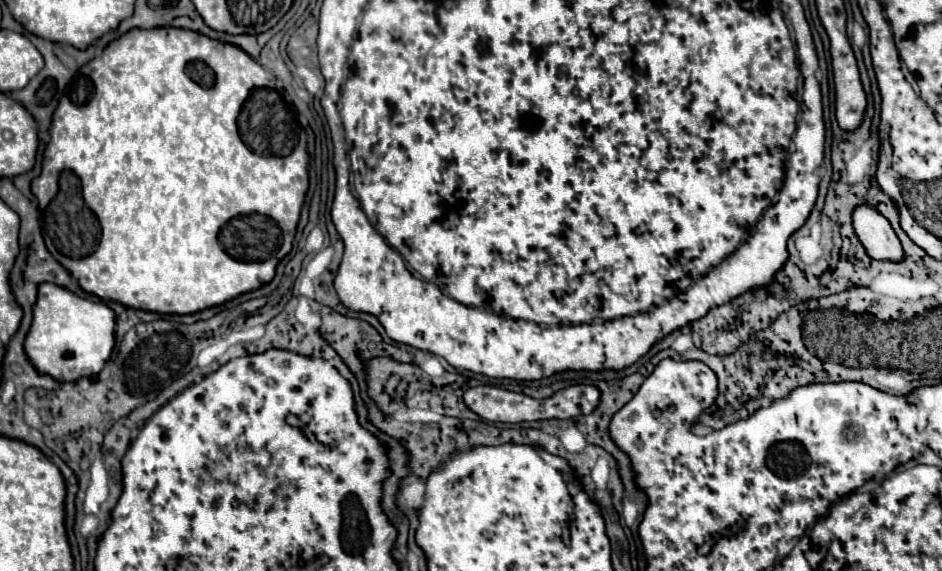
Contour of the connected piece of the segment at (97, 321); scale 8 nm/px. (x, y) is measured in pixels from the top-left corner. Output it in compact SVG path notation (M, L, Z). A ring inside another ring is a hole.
M41 283L33 307L33 323L25 337L25 353L37 373L51 375L55 381L79 381L97 375L115 347L115 313L99 301L73 295L69 289Z

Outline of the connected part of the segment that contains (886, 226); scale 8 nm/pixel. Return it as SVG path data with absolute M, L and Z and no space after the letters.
M863 203L853 209L853 229L873 259L903 259L903 249L891 223L877 211L875 205Z

